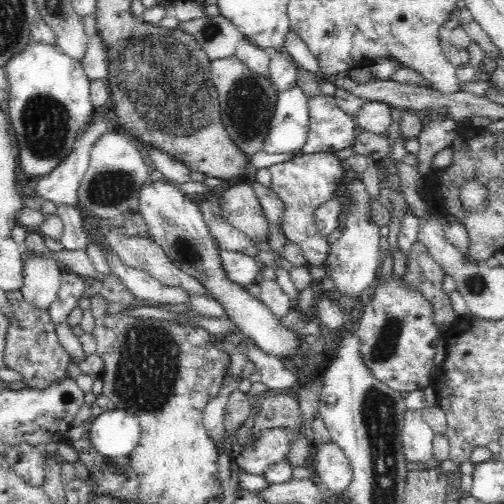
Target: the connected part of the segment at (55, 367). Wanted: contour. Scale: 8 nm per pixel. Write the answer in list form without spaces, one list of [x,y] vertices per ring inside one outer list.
[[[20,290],[5,293],[14,313],[14,320],[10,322],[7,331],[4,364],[18,371],[21,380],[30,388],[44,389],[46,385],[52,384],[52,380],[60,380],[60,376],[66,376],[66,368],[74,360],[59,343],[56,326],[52,323],[49,312],[30,306]]]

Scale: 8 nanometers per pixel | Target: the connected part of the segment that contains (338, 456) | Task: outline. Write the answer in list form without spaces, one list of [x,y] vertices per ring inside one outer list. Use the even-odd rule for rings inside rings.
[[[333,441],[321,444],[313,443],[316,454],[318,478],[330,492],[344,492],[352,482],[352,466],[348,455]]]

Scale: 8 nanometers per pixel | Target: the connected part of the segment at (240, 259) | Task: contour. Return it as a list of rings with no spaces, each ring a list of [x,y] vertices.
[[[221,251],[222,272],[229,282],[248,286],[260,279],[263,264],[257,257],[248,254]]]

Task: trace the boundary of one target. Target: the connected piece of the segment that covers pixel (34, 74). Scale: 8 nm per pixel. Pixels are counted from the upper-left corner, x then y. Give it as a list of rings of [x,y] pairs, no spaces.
[[[32,40],[21,53],[15,54],[4,66],[7,81],[10,84],[10,122],[20,144],[20,166],[30,176],[48,176],[71,154],[76,138],[91,122],[95,113],[92,104],[89,78],[81,61],[65,55],[54,45],[38,43]]]

